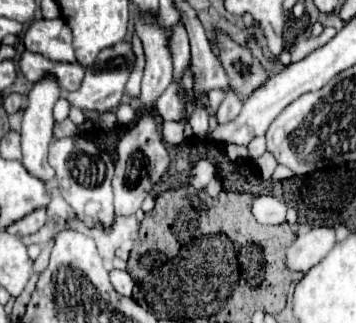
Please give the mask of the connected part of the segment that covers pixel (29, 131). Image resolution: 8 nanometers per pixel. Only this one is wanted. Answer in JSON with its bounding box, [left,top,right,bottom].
[21,75,61,181]

